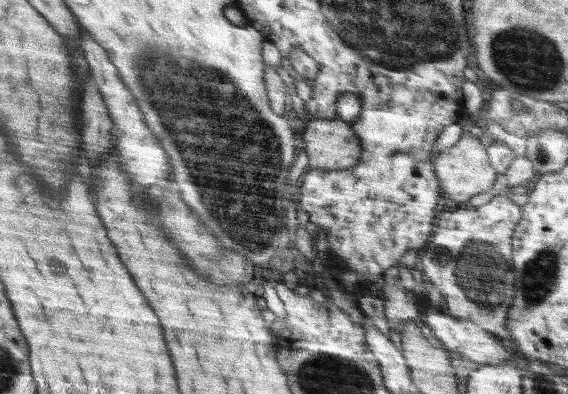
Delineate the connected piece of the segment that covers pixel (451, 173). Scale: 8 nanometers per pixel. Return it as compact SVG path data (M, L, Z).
M464 129L454 146L435 155L428 165L434 169L441 191L448 200L453 200L453 202L465 203L476 194L491 191L497 178L497 172L489 162L483 140L473 137L467 129Z

